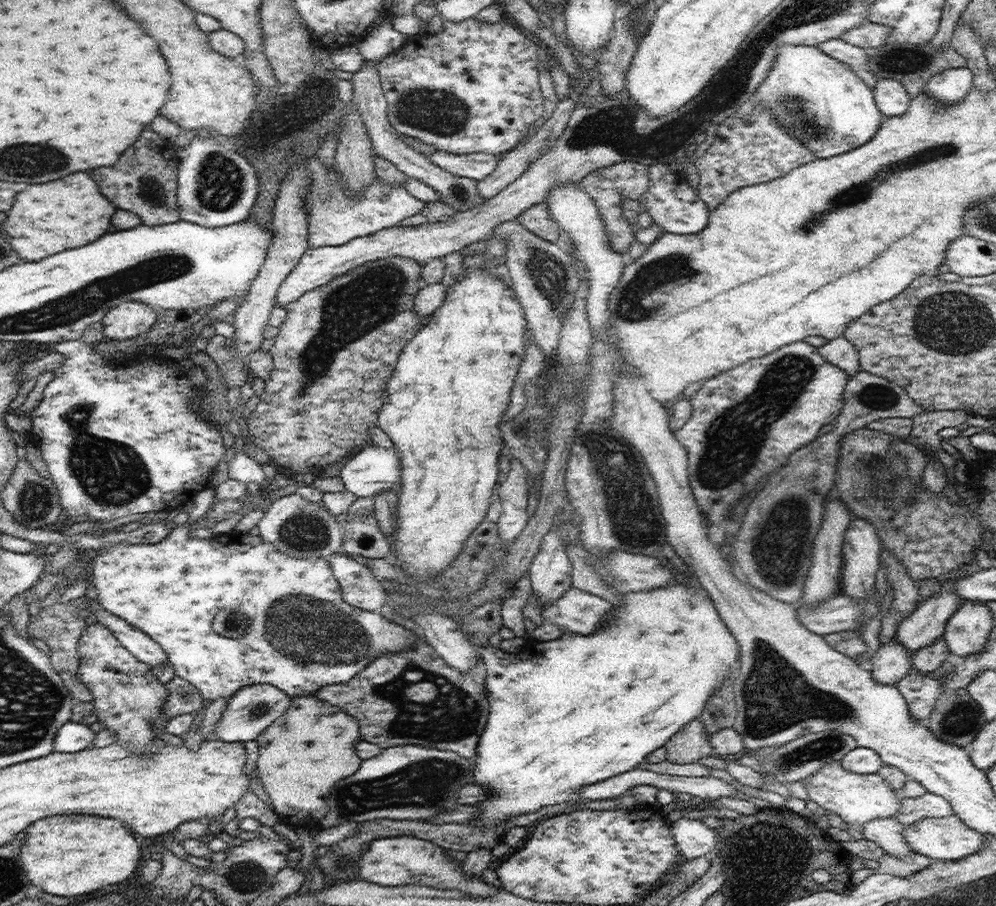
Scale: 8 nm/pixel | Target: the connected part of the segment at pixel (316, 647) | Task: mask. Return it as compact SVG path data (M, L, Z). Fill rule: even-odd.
M190 522L180 524L171 530L167 538L157 544L127 544L117 543L110 548L96 550L91 558L90 581L98 593L96 603L111 614L127 620L132 626L142 630L160 644L161 649L167 654L167 659L173 664L175 674L193 684L200 694L209 703L217 698L230 698L240 688L253 684L266 683L278 687L291 698L314 694L318 689L329 684L345 683L358 672L364 670L373 660L381 654L405 651L414 646L418 631L410 631L400 624L394 623L379 612L354 609L354 606L343 600L339 582L334 578L330 563L325 558L294 558L282 554L278 549L260 536L250 536L248 533L237 533L198 539L192 537Z

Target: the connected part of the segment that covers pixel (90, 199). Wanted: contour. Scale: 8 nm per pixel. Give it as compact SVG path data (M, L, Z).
M76 172L64 176L60 180L52 180L48 184L32 184L22 190L8 218L1 223L1 231L12 248L24 260L38 262L54 252L62 252L66 248L80 248L82 244L90 244L108 232L112 214L117 211L110 200L100 194L98 184L86 172Z

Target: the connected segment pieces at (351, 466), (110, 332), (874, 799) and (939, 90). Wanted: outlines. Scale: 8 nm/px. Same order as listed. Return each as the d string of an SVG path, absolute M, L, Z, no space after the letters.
M370 445L344 462L338 476L354 497L370 497L373 500L382 492L400 488L400 471L399 456L392 446Z
M139 300L106 311L101 323L105 340L128 340L146 334L156 322L156 309Z
M841 760L824 764L814 774L803 778L801 783L811 800L855 827L871 820L896 816L902 800L878 773L861 775L847 771Z
M968 67L946 69L932 76L924 92L941 105L953 105L965 99L973 87L973 78L973 72Z

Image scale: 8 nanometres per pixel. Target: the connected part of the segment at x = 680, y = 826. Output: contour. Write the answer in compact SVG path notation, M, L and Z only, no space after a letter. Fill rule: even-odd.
M681 817L670 825L681 859L698 858L718 848L717 831L700 819Z

